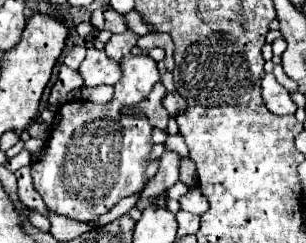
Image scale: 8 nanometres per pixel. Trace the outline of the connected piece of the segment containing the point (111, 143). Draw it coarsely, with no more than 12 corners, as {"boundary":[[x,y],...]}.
{"boundary":[[120,62],[106,104],[60,106],[32,164],[48,210],[90,222],[142,192],[160,80]]}

